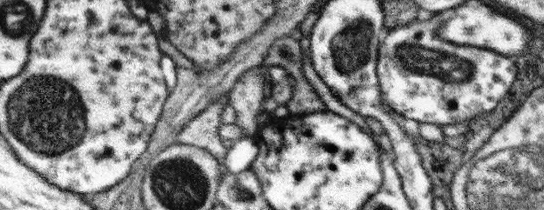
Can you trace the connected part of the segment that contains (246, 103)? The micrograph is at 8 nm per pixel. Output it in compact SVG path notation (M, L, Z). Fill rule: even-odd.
M260 66L245 70L229 92L229 102L236 111L235 124L243 130L242 137L254 137L259 129L257 116L267 94L267 79Z

